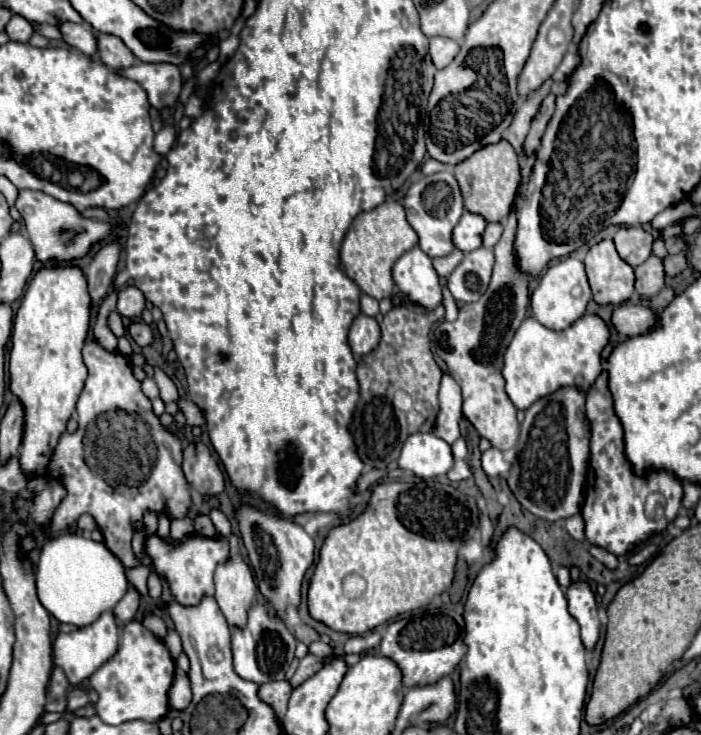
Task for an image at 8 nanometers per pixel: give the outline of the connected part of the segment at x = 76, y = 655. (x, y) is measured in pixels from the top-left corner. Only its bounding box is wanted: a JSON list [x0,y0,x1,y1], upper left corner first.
[54,611,118,685]

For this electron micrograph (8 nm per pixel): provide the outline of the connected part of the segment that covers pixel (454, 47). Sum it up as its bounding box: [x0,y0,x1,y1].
[430,37,460,69]

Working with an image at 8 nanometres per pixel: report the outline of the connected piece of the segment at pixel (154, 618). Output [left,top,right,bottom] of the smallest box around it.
[142,615,166,641]

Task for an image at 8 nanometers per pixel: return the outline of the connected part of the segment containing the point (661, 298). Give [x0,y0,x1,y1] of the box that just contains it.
[650,287,674,311]

